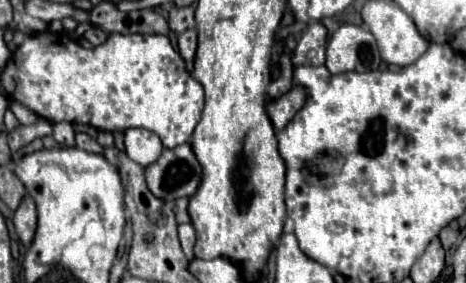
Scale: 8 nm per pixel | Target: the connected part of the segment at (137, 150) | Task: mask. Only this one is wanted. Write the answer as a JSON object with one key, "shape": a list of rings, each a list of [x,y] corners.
{"shape":[[[127,129],[125,151],[135,163],[139,163],[141,167],[147,167],[155,163],[155,159],[161,155],[163,145],[161,145],[161,139],[147,129]]]}

